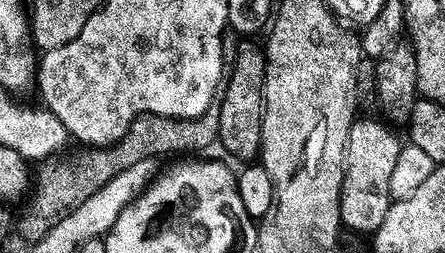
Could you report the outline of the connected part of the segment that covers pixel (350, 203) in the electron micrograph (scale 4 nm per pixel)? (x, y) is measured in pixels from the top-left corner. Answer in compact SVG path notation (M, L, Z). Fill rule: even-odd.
M361 119L351 130L345 160L342 226L350 232L363 236L374 236L386 222L386 215L393 206L390 194L391 175L398 164L398 154L403 148L402 140L393 133L389 125L381 121Z

